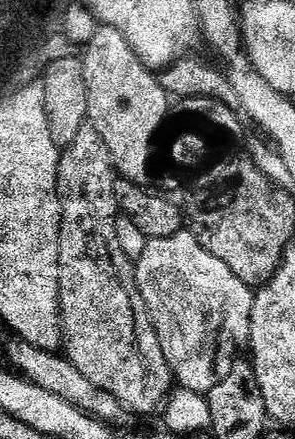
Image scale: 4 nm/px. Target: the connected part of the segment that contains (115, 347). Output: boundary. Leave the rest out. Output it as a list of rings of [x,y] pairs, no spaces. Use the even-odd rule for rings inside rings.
[[[92,127],[82,129],[80,135],[76,135],[76,139],[71,145],[67,145],[61,150],[58,159],[58,197],[62,200],[62,226],[60,227],[60,315],[62,316],[62,349],[64,350],[64,356],[72,363],[72,367],[76,367],[76,371],[80,371],[80,375],[84,375],[89,381],[96,383],[96,387],[100,387],[103,391],[108,391],[108,395],[112,395],[115,399],[120,399],[120,403],[125,407],[127,414],[134,415],[134,413],[154,412],[157,414],[159,410],[165,406],[166,399],[175,388],[176,382],[174,380],[174,372],[168,367],[168,361],[164,359],[164,351],[160,347],[160,339],[154,332],[154,327],[150,323],[149,316],[142,315],[142,318],[140,318],[138,315],[138,309],[140,313],[140,307],[135,290],[131,287],[134,281],[135,266],[132,264],[131,258],[124,255],[124,251],[118,242],[120,206],[118,197],[114,193],[115,184],[116,170],[114,168],[114,160],[110,158],[110,152],[104,143],[104,139]]]

